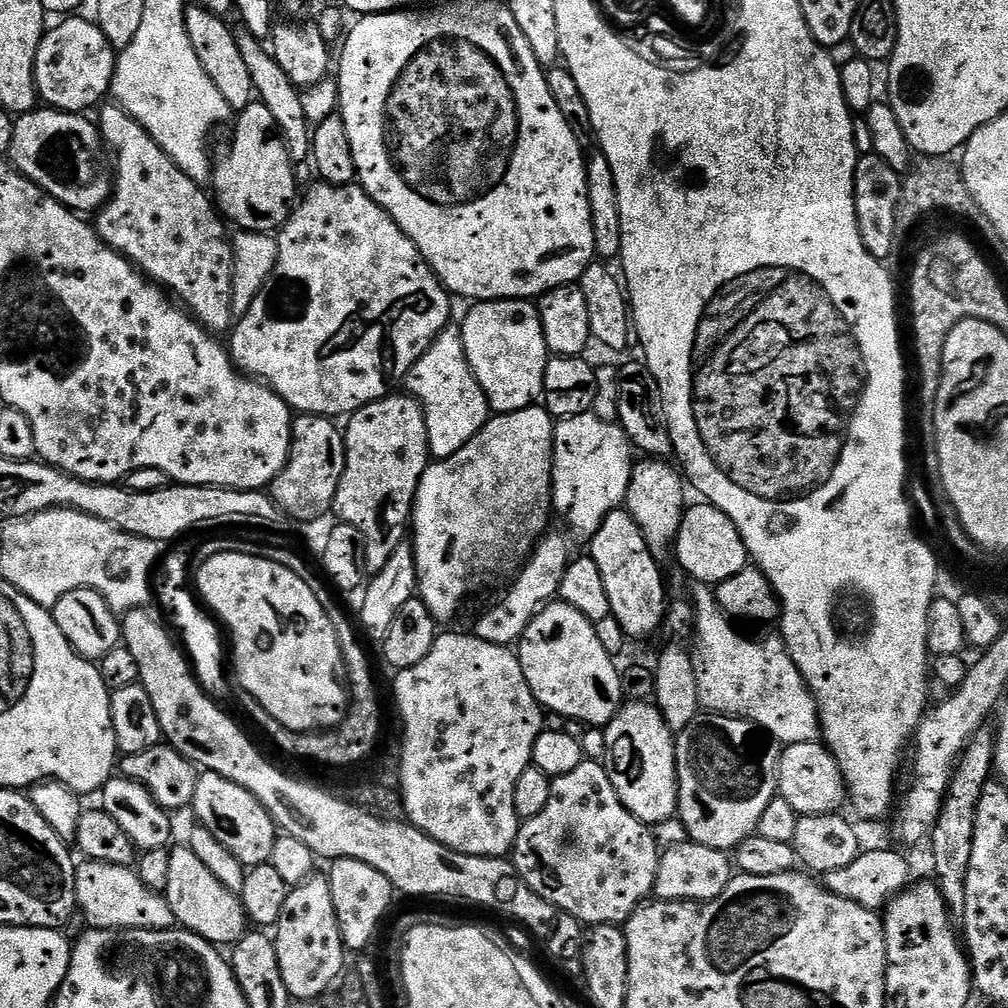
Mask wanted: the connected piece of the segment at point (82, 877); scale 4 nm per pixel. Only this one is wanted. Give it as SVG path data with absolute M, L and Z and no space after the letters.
M81 861L76 868L75 894L77 907L82 916L84 912L89 927L118 930L136 928L166 932L173 929L176 924L167 899L161 893L150 891L132 868Z

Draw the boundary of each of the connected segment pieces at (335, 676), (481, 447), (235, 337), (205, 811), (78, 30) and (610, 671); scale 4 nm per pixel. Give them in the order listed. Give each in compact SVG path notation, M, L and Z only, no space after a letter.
M248 550L219 552L214 554L214 558L203 561L199 568L194 576L199 599L215 613L226 632L228 627L232 635L233 652L231 648L230 656L236 659L239 687L250 693L274 719L282 722L282 726L295 732L327 732L341 727L350 707L344 651L340 649L338 634L327 610L322 602L318 602L308 583L286 566L254 556Z
M543 406L523 408L517 412L501 412L489 418L482 426L482 430L478 430L478 434L474 434L474 438L470 438L470 442L466 442L466 446L462 446L462 450L450 454L450 458L446 458L445 460L436 460L429 463L428 468L422 474L420 485L416 491L416 503L412 506L410 543L414 550L416 569L418 570L418 578L420 579L418 585L419 599L426 602L430 614L438 622L455 618L456 611L463 606L464 599L467 598L468 591L472 588L472 576L478 575L479 572L489 572L492 576L496 576L499 572L504 571L508 571L509 574L515 573L523 565L524 561L532 555L532 550L536 547L540 537L549 531L550 525L548 525L548 519L554 516L552 458L554 455L555 438L556 424L554 423L554 417Z
M316 182L308 194L293 207L291 216L279 229L278 258L272 271L272 277L264 284L264 289L254 298L250 310L246 310L244 316L235 321L231 329L232 344L230 343L230 355L232 364L249 378L255 378L273 388L280 395L288 407L296 414L310 416L327 416L329 418L347 418L367 404L373 404L389 395L393 390L405 383L408 372L422 358L422 354L428 352L428 347L440 337L440 333L449 327L452 316L453 297L447 288L440 283L434 270L422 258L418 246L410 242L410 238L396 225L394 218L370 194L360 187L359 183L350 184L325 184Z
M201 771L198 778L198 790L194 790L190 808L191 811L196 811L196 816L200 819L197 820L199 827L210 830L210 834L214 834L214 838L218 838L218 842L222 842L222 846L226 846L226 850L230 850L230 854L234 854L234 858L238 858L238 862L242 862L245 869L257 868L259 864L271 861L274 854L274 842L278 835L276 822L266 810L266 806L262 806L262 802L254 798L254 794L250 794L250 790L222 778L222 774Z
M64 18L57 28L49 27L44 33L36 55L36 90L39 99L47 107L57 108L59 112L87 113L87 108L95 109L109 95L112 79L116 77L116 58L118 52L106 38L96 22Z
M553 602L544 607L520 637L518 655L534 698L549 713L557 712L568 720L600 730L616 717L625 703L617 661L602 646L595 623L578 614L574 606Z

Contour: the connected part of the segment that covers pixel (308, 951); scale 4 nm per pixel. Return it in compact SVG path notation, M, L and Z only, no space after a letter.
M313 874L302 884L291 889L286 898L286 906L282 906L280 921L274 929L274 939L278 950L278 966L282 966L282 982L286 982L286 990L297 1001L312 1000L323 997L324 992L345 971L344 955L346 949L344 940L340 937L338 914L334 910L334 898L330 894L327 875Z

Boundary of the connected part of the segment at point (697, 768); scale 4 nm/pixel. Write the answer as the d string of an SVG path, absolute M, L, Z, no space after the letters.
M715 714L697 716L694 722L690 722L690 726L686 726L686 730L678 733L675 741L678 820L684 823L684 828L688 831L687 839L702 846L735 850L747 836L756 832L766 806L770 806L772 799L778 795L776 779L781 745L748 720Z

